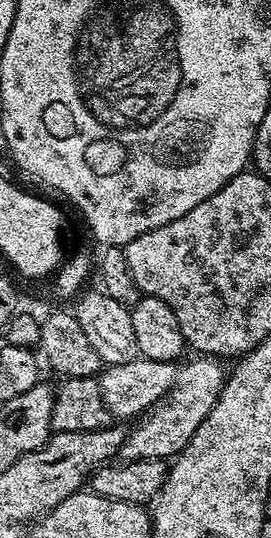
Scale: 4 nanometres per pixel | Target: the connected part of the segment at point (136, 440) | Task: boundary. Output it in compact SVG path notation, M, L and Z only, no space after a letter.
M199 355L194 359L196 361L189 362L184 369L180 368L178 372L176 372L175 383L170 389L168 389L166 395L156 402L155 405L152 405L146 413L142 414L142 416L140 416L138 420L134 422L134 425L136 424L135 430L132 428L130 432L128 432L127 437L123 441L123 446L119 448L118 456L122 458L123 461L136 461L137 459L174 459L178 457L179 452L182 451L182 449L184 449L184 447L189 443L189 439L193 439L193 431L197 431L197 427L201 427L201 423L209 415L209 411L213 411L213 407L219 398L219 393L223 390L223 382L226 381L229 376L228 370L226 368L223 370L224 362L214 357Z

